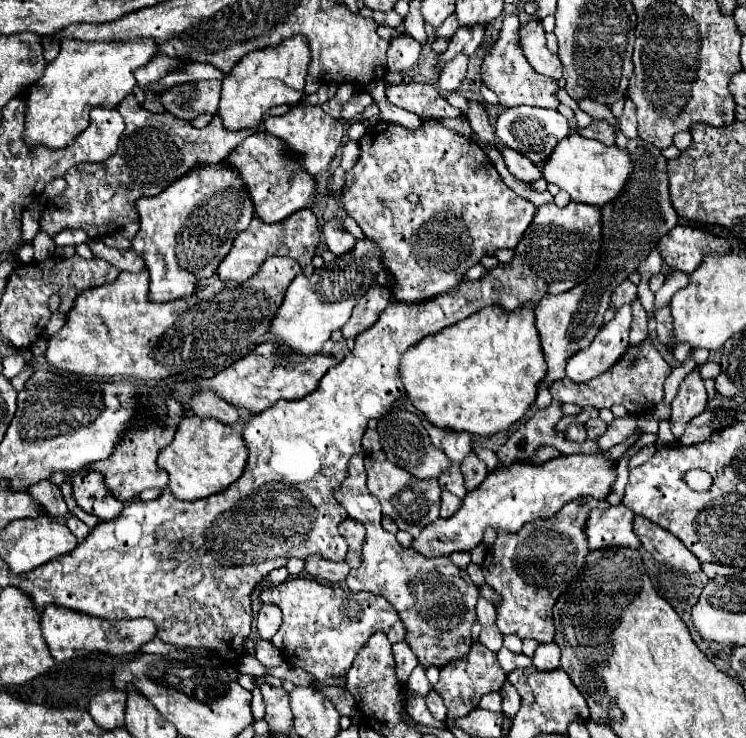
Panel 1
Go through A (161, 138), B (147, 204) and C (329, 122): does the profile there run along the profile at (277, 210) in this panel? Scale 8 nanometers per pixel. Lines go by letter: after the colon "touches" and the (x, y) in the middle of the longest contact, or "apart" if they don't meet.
A: touches (241, 142)
B: touches (244, 184)
C: touches (280, 141)

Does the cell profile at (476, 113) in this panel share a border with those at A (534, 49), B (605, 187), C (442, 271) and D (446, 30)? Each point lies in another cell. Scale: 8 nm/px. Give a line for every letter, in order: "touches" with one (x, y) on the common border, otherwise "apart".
A: apart
B: apart
C: touches (481, 147)
D: apart

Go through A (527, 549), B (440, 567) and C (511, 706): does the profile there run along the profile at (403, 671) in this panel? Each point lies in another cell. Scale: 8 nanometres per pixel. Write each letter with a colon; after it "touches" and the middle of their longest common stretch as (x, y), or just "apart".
A: apart
B: touches (412, 651)
C: apart

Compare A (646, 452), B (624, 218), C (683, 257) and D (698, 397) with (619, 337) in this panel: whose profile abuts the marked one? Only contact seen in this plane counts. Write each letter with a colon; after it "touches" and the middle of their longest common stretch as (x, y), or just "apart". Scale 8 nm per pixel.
A: apart
B: touches (580, 350)
C: apart
D: apart

